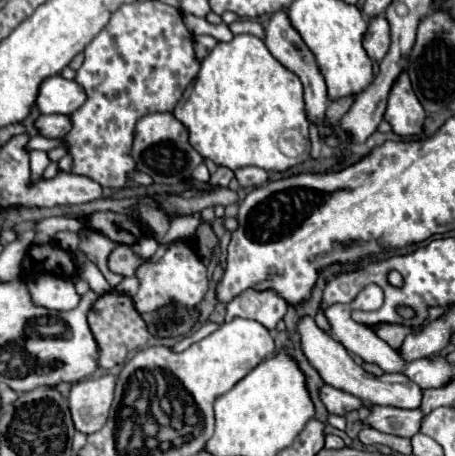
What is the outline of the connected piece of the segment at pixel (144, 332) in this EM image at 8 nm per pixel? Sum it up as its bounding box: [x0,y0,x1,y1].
[88,291,150,369]

